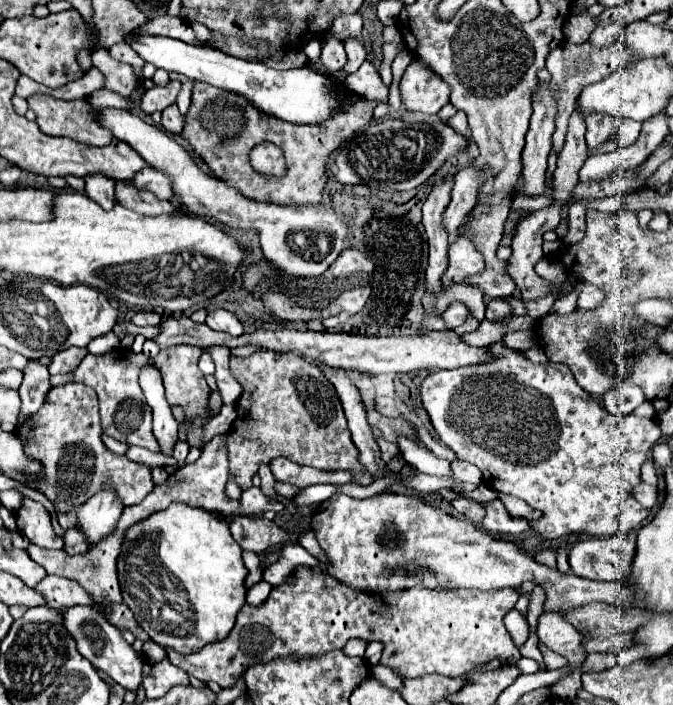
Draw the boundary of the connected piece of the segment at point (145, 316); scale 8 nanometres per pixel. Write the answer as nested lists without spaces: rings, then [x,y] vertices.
[[[138,312],[130,322],[136,326],[150,326],[150,324],[160,324],[162,318],[156,312]]]

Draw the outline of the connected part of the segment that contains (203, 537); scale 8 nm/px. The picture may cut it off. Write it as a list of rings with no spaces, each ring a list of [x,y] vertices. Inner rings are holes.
[[[172,502],[166,510],[150,514],[126,530],[118,556],[118,580],[124,604],[134,612],[136,622],[146,634],[158,646],[180,654],[194,654],[206,644],[226,638],[238,610],[246,604],[246,566],[242,562],[242,550],[238,550],[238,544],[230,536],[228,522],[220,514],[182,502]]]

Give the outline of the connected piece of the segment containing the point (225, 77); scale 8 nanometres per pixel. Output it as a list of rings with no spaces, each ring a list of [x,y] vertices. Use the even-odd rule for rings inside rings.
[[[128,32],[124,36],[124,40],[132,46],[132,50],[144,62],[154,64],[156,68],[164,68],[166,72],[178,72],[190,80],[200,80],[200,82],[206,82],[206,84],[222,88],[222,90],[244,94],[262,112],[288,120],[288,122],[294,122],[294,124],[318,124],[318,122],[326,120],[336,110],[338,104],[342,104],[334,92],[332,80],[326,76],[320,76],[318,72],[314,72],[308,66],[298,68],[298,70],[278,72],[278,70],[266,68],[260,62],[248,62],[242,58],[234,58],[216,48],[186,44],[186,42],[178,42],[174,38],[154,36],[154,34]]]

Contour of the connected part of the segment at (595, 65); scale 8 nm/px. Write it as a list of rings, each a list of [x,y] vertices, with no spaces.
[[[566,42],[564,48],[558,46],[556,50],[550,52],[546,64],[548,64],[550,74],[552,74],[550,86],[557,102],[556,130],[552,134],[552,152],[560,154],[562,148],[564,148],[564,136],[566,136],[566,130],[568,130],[568,118],[570,118],[572,110],[576,108],[576,98],[582,92],[582,88],[586,88],[592,82],[598,82],[598,80],[606,78],[616,68],[626,66],[632,60],[632,56],[634,54],[630,52],[628,44],[624,44],[624,42],[616,42],[616,44],[608,46],[608,48],[596,48],[590,42],[584,42],[584,44]]]

